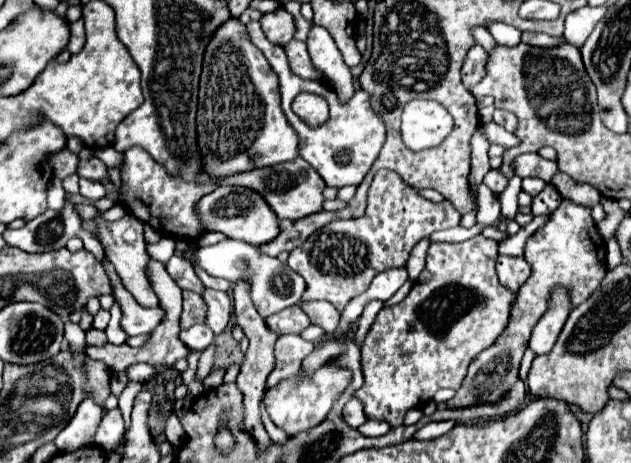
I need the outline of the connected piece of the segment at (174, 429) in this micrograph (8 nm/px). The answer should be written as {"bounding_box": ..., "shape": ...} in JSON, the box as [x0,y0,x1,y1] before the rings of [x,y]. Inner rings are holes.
{"bounding_box":[166,410,184,446],"shape":[[[174,410],[170,412],[170,416],[166,420],[166,438],[174,446],[180,446],[182,440],[184,440],[184,430],[182,430],[182,424],[180,424],[180,420],[178,420]]]}

